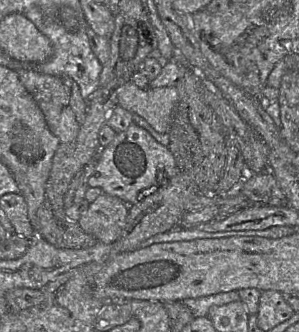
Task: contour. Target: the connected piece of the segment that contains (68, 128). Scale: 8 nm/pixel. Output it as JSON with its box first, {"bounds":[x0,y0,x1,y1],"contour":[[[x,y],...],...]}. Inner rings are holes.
{"bounds":[16,69,80,143],"contour":[[[17,69],[16,72],[20,82],[41,109],[52,134],[60,143],[74,141],[80,124],[70,106],[69,89],[61,78],[29,69]]]}

